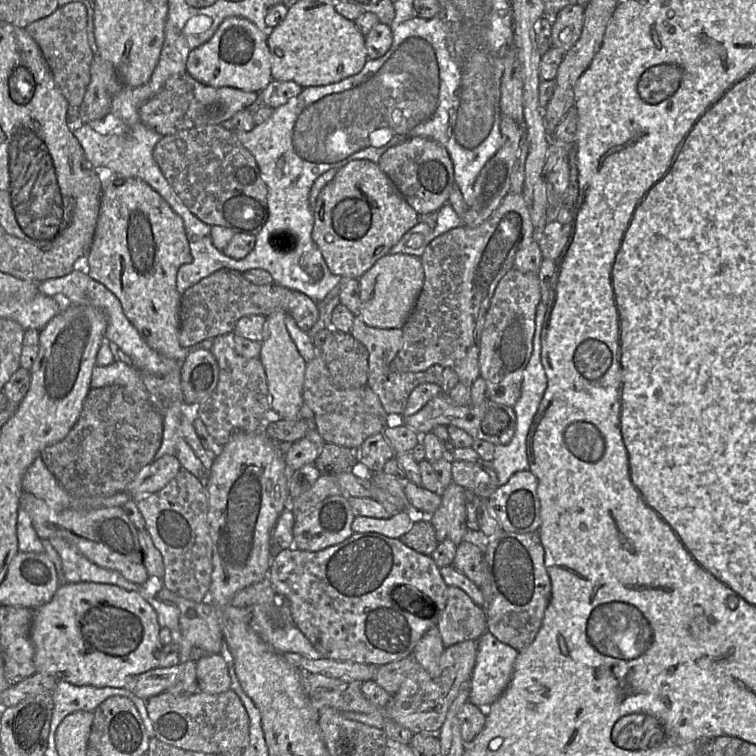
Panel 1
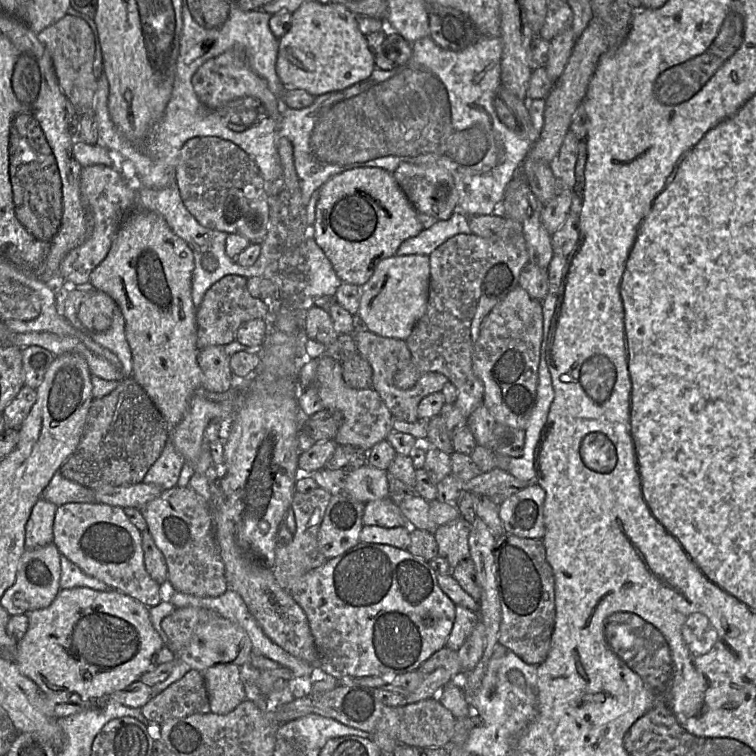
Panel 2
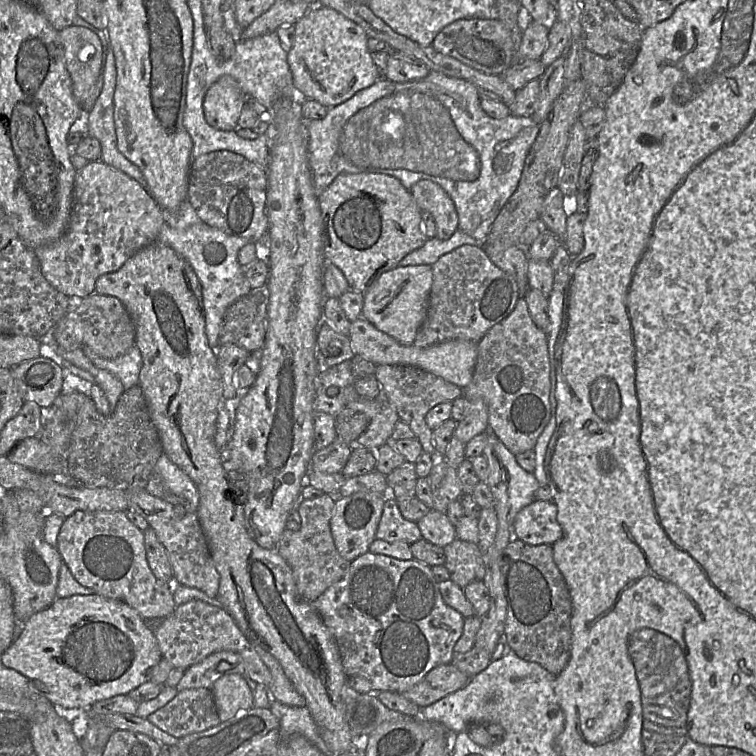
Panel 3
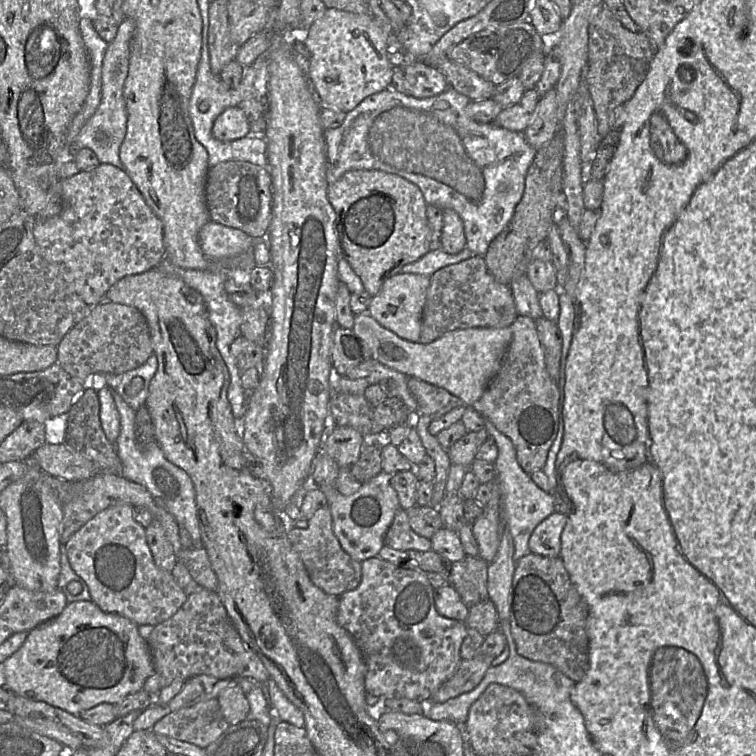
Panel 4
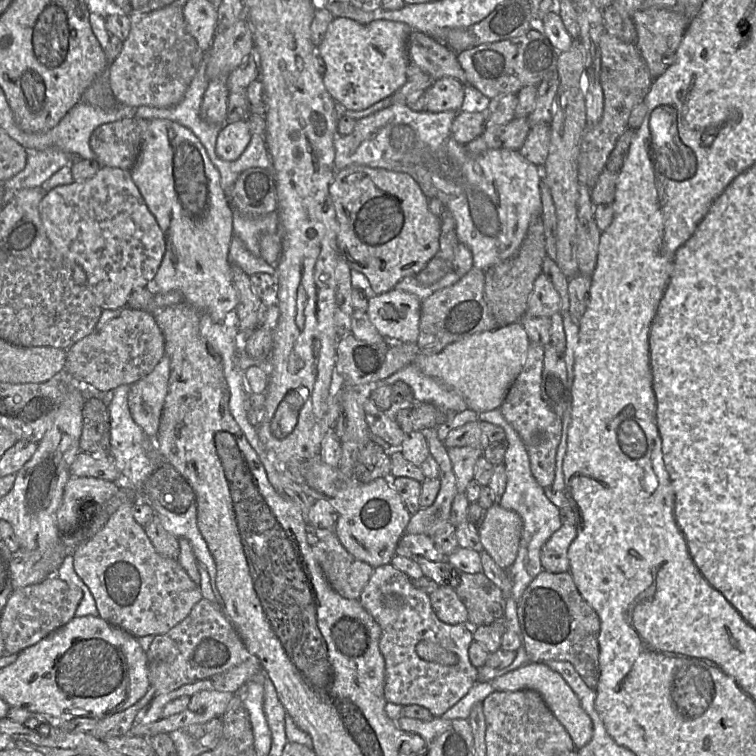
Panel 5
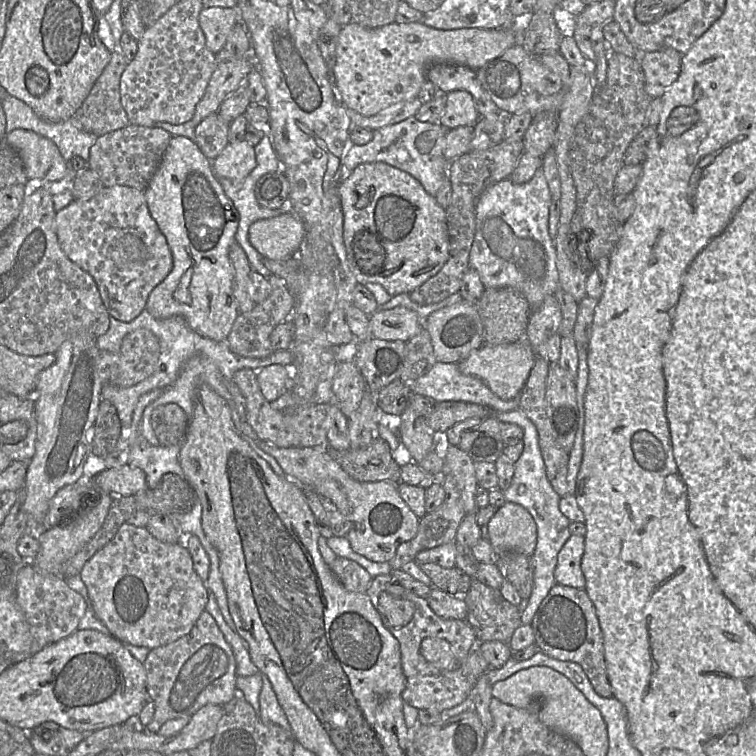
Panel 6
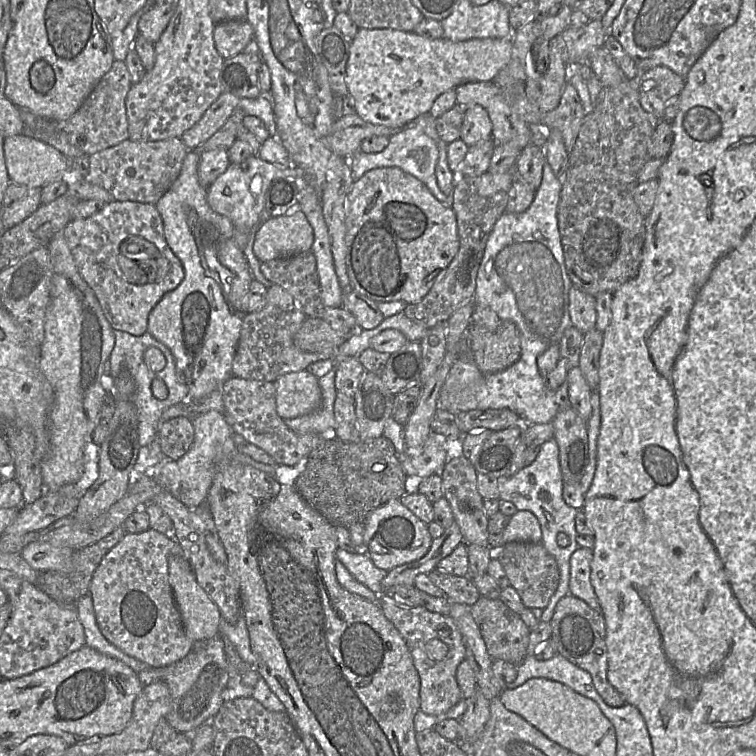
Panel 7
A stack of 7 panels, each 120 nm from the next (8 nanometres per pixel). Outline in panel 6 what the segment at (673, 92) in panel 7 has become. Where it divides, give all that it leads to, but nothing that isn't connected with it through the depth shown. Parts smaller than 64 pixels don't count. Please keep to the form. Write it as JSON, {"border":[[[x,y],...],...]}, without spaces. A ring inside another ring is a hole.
{"border":[[[672,48],[640,54],[645,76],[645,91],[652,98],[660,98],[678,79],[682,56]]]}

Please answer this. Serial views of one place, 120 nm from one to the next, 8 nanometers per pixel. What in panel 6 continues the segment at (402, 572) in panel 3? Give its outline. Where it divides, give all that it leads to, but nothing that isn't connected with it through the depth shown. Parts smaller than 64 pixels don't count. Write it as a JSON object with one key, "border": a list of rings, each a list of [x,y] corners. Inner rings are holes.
{"border":[[[391,574],[374,577],[365,593],[376,610],[379,595],[383,591],[408,600],[414,605],[414,615],[404,627],[394,628],[387,622],[385,615],[382,618],[385,627],[399,642],[401,666],[406,680],[405,689],[402,692],[404,704],[408,704],[417,710],[427,710],[438,714],[461,704],[471,694],[474,687],[467,676],[467,658],[472,650],[479,645],[474,629],[467,620],[444,619],[437,616],[429,607],[426,599],[416,596],[398,583],[393,582]],[[425,638],[446,640],[457,658],[459,667],[452,671],[440,670],[425,661],[420,653],[420,644]]]}

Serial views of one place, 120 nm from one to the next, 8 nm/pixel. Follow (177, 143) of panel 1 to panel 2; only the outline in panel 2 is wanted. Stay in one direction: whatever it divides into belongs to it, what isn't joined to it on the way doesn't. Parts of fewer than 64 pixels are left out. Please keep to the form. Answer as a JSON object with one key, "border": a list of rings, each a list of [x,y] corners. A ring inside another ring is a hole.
{"border":[[[195,137],[182,147],[176,167],[181,198],[204,227],[238,234],[261,245],[269,231],[266,182],[255,161],[237,145],[217,137]]]}

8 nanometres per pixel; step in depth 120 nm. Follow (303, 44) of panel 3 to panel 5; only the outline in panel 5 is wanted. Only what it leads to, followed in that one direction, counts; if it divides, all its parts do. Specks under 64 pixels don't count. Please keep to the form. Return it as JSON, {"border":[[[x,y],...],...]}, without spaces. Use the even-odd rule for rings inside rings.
{"border":[[[334,18],[316,50],[326,67],[324,86],[335,102],[346,110],[361,111],[398,91],[408,79],[407,40],[412,30],[406,23],[386,19],[361,24]]]}

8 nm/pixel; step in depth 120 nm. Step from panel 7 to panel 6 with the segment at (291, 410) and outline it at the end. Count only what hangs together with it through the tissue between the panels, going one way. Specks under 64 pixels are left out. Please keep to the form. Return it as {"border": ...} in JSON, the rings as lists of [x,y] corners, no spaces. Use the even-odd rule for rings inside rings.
{"border":[[[270,365],[253,371],[256,373],[262,395],[269,403],[296,385],[294,365]]]}

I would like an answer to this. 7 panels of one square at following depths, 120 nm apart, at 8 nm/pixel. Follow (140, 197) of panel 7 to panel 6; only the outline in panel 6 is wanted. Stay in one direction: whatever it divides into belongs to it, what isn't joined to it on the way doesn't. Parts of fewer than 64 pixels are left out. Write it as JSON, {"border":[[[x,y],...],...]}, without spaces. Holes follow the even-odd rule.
{"border":[[[129,124],[124,128],[97,137],[90,150],[88,167],[98,173],[106,187],[123,185],[143,191],[162,160],[172,135],[162,127]]]}

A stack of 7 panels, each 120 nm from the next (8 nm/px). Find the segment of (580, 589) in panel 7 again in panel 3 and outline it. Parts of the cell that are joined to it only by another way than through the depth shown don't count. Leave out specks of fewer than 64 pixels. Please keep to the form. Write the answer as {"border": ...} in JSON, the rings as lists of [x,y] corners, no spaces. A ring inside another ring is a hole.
{"border":[[[535,500],[522,508],[512,524],[512,536],[530,545],[553,545],[562,538],[553,502]]]}

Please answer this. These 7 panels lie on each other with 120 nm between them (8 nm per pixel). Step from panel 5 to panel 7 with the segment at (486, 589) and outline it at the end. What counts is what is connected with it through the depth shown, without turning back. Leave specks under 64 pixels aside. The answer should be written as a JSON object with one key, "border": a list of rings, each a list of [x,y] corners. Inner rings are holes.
{"border":[[[480,596],[471,606],[472,616],[477,623],[490,657],[518,666],[528,655],[530,630],[521,616],[511,610],[501,599]]]}

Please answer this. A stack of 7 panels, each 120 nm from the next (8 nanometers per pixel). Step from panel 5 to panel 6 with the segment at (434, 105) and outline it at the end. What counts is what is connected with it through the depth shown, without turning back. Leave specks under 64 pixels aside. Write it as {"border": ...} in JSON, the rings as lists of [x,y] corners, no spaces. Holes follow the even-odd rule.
{"border":[[[463,90],[446,93],[446,106],[440,122],[447,130],[460,126],[474,127],[480,117],[470,93]]]}

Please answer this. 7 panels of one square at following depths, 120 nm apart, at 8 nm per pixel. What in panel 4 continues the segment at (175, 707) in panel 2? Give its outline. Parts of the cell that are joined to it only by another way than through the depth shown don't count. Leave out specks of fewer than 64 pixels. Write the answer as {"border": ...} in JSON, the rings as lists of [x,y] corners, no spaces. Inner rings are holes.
{"border":[[[215,698],[171,712],[157,721],[152,731],[205,749],[228,727]]]}

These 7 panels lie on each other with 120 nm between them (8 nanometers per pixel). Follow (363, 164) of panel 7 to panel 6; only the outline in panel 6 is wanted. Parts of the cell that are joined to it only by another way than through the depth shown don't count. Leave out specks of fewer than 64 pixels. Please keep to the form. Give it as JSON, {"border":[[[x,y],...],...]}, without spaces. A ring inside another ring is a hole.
{"border":[[[412,116],[396,124],[387,125],[373,131],[373,138],[365,145],[350,144],[343,157],[343,168],[347,173],[358,165],[372,162],[385,162],[409,173],[424,189],[436,196],[448,175],[450,162],[444,157],[447,129],[442,124],[421,122]]]}

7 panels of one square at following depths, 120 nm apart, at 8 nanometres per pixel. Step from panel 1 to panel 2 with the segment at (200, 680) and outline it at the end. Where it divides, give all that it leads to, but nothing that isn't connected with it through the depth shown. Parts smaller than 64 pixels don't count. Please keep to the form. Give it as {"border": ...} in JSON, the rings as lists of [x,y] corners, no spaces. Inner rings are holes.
{"border":[[[215,664],[203,672],[211,712],[226,715],[246,700],[242,670],[235,664]]]}

